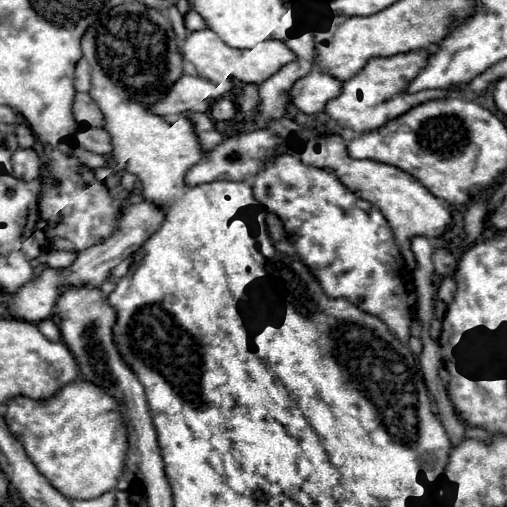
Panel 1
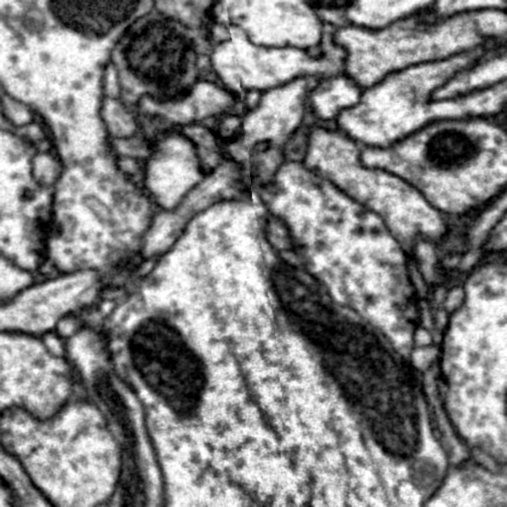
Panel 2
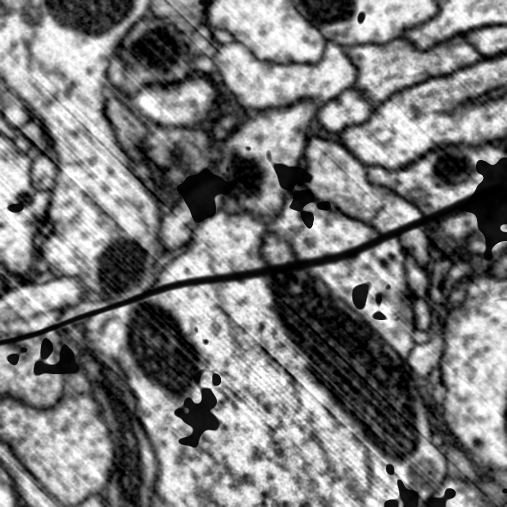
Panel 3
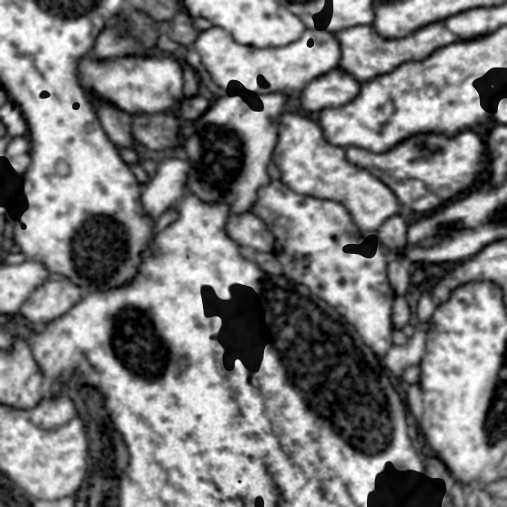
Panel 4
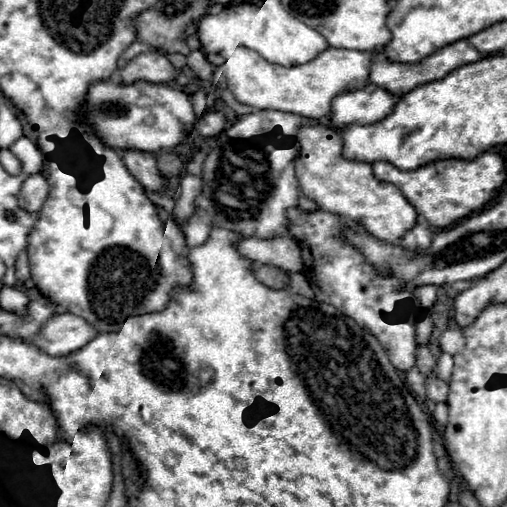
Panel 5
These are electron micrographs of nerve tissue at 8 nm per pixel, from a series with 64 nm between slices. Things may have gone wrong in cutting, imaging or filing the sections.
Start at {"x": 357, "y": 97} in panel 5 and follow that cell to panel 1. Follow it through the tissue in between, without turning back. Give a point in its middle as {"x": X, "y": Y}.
{"x": 309, "y": 94}

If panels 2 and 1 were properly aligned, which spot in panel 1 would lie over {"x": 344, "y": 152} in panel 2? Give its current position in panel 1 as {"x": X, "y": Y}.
{"x": 334, "y": 142}

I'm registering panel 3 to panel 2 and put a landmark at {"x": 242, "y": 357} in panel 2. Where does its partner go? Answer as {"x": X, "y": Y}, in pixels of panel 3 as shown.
{"x": 238, "y": 341}

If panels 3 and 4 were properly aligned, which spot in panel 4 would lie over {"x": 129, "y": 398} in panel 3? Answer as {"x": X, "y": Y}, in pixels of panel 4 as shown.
{"x": 108, "y": 392}

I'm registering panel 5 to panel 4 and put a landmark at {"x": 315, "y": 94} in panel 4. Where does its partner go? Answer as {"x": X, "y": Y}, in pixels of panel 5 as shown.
{"x": 339, "y": 111}

